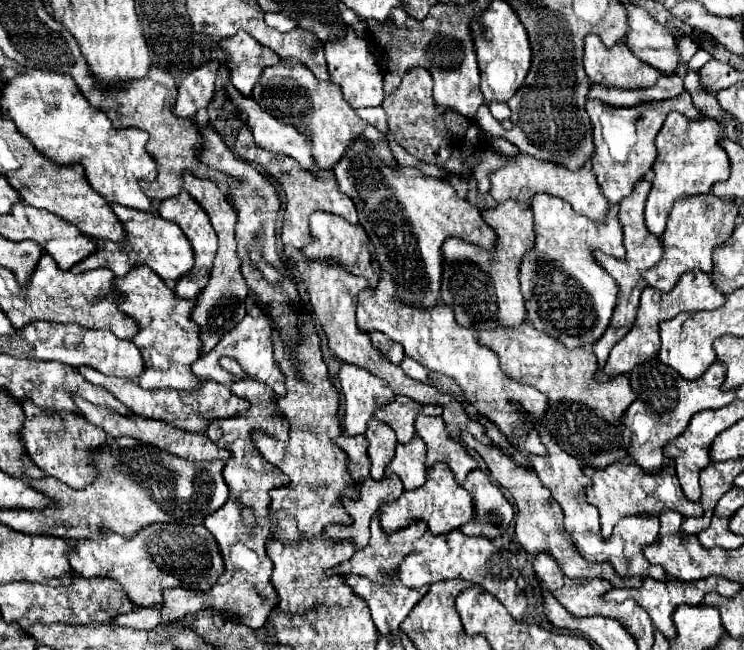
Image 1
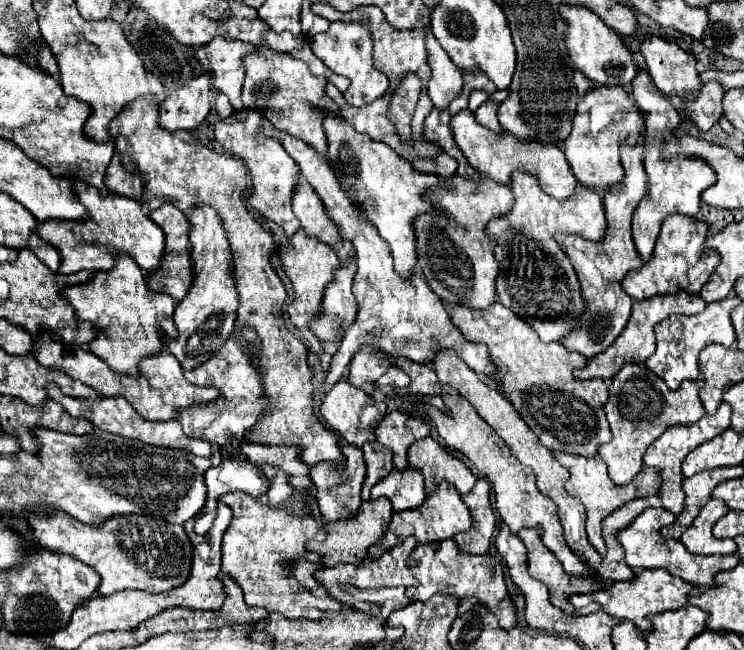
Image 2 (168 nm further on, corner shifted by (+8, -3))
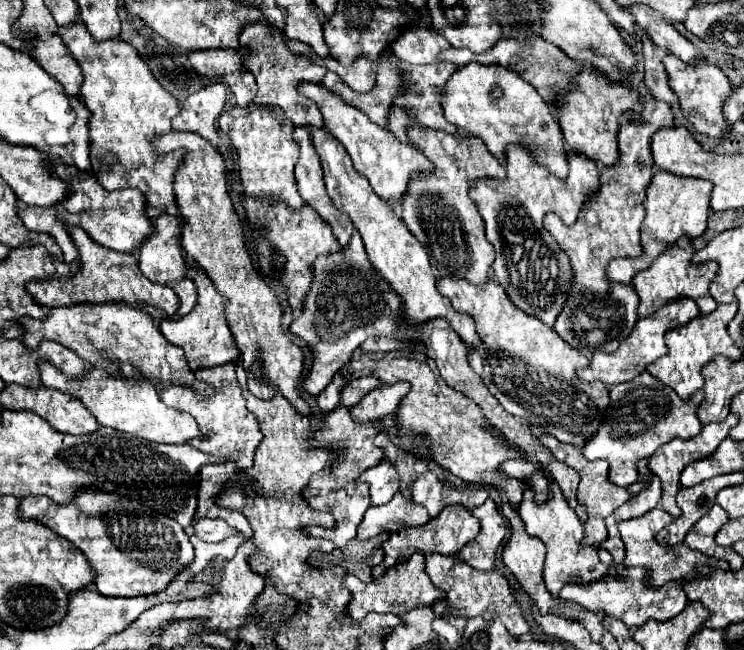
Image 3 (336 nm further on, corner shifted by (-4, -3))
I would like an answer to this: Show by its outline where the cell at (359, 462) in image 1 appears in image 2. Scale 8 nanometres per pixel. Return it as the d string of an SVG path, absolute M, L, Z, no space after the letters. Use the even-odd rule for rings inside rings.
M342 444L340 446L342 454L344 454L344 470L336 471L334 467L336 462L322 462L310 470L310 478L314 480L316 488L320 488L320 512L324 522L332 522L332 520L342 520L348 518L350 514L354 514L362 502L360 498L360 490L364 484L364 476L366 476L366 464L364 464L364 454L358 446L350 446L350 444Z

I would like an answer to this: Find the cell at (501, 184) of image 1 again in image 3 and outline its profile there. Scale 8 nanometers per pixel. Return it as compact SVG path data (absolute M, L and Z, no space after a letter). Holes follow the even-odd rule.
M468 64L460 66L448 80L442 90L442 108L444 118L452 122L464 134L472 134L484 140L488 150L504 162L504 146L506 144L524 144L532 150L538 164L548 168L558 178L566 178L568 174L568 154L564 150L564 140L560 128L550 114L548 104L540 98L534 86L530 86L516 72L506 70L504 66L484 66L484 64ZM494 88L500 88L504 96L492 98Z

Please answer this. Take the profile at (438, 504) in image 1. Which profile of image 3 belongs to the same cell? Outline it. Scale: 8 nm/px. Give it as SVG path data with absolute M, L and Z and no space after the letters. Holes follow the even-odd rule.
M448 506L448 510L442 510L434 520L430 520L426 526L420 526L416 530L400 530L400 534L392 534L384 544L384 562L380 566L372 568L374 578L382 578L384 572L404 560L408 560L414 552L422 554L444 554L444 556L454 556L458 554L470 540L474 540L480 532L480 522L472 516L470 510L464 510L464 506Z

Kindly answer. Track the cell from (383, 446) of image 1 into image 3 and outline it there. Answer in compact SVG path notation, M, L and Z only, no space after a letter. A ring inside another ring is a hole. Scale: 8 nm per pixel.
M384 460L380 462L380 466L366 470L358 480L366 482L370 486L370 504L372 506L388 504L400 486L400 476Z

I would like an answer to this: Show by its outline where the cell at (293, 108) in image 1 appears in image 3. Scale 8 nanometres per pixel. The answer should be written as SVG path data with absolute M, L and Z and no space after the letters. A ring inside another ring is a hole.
M250 22L242 30L240 46L246 52L244 66L256 78L256 84L258 84L254 104L282 108L294 126L308 126L310 124L310 126L320 128L322 126L320 110L316 108L316 104L312 100L298 94L296 88L298 88L298 82L316 82L318 84L326 74L326 66L322 62L310 60L308 56L298 56L298 54L290 52L282 30L268 26L268 24L260 24L260 22Z

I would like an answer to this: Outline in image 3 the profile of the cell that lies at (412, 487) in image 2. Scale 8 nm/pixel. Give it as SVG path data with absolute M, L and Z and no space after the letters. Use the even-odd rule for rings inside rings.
M396 494L392 502L378 506L378 508L368 508L364 514L364 520L358 526L358 540L366 540L372 536L378 536L382 532L398 532L402 528L416 528L424 526L428 522L428 514L420 510L418 506L412 506L412 500L404 500L402 494Z

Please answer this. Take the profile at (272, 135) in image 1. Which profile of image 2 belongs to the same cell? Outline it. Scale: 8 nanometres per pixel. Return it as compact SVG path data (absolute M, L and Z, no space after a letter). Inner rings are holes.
M264 128L262 134L268 138L276 138L284 146L284 150L296 160L296 164L302 170L302 176L308 180L308 184L324 202L330 218L340 224L340 234L344 234L344 238L352 242L356 252L358 270L352 290L356 294L358 314L354 324L346 330L342 344L332 358L332 366L326 376L326 386L332 386L344 378L346 364L356 354L356 350L360 350L362 344L380 348L394 358L408 358L416 364L432 364L440 350L454 350L458 358L462 358L466 366L470 366L474 372L500 384L502 378L490 360L488 348L484 344L474 344L464 340L462 332L452 324L450 314L446 312L440 298L436 298L436 294L430 290L430 286L418 274L410 282L406 282L396 274L392 266L392 256L388 254L388 244L380 238L380 234L376 234L374 226L368 226L368 222L364 222L364 216L358 214L354 202L348 196L344 196L344 190L340 182L336 182L336 176L332 174L328 160L316 154L304 140L294 138L288 132L280 132L276 128L274 130Z

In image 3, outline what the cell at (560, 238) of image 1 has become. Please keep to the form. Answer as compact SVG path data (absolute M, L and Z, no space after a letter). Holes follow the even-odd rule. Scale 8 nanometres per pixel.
M522 144L506 146L506 162L504 162L506 178L478 178L476 182L472 182L470 188L470 198L476 202L478 212L486 224L486 238L496 250L496 258L492 262L496 280L520 310L540 318L550 328L552 322L556 320L556 314L560 312L560 306L564 306L564 302L568 300L572 268L568 266L568 256L564 254L564 250L556 248L554 238L548 234L548 230L544 230L542 224L544 214L554 212L564 220L564 224L576 222L576 216L582 204L586 202L588 192L592 192L598 186L598 166L592 158L584 154L568 154L568 164L570 164L570 172L566 180L560 180L554 174L550 174L546 168L542 168L536 160L532 160L532 154L528 152L526 146Z

